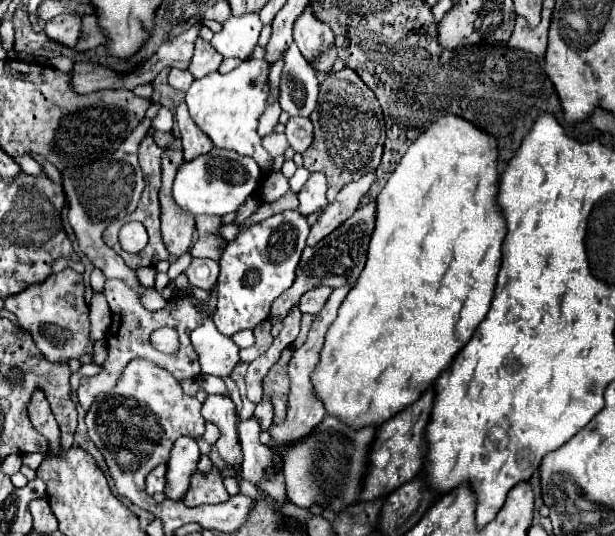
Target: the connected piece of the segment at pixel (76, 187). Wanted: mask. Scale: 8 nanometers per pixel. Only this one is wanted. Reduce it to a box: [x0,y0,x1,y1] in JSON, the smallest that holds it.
[62,118,168,313]

